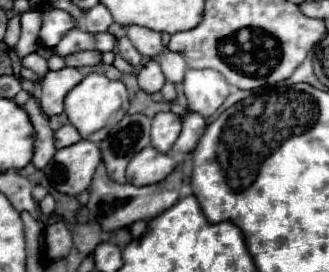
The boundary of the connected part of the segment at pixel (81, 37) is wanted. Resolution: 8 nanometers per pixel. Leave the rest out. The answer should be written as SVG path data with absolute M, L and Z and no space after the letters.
M72 28L68 34L64 34L62 42L58 42L58 46L54 46L54 54L66 58L66 56L82 52L82 50L98 50L98 48L102 50L102 42L104 42L104 52L112 52L116 48L116 38L110 36L108 32L90 34L80 28Z

